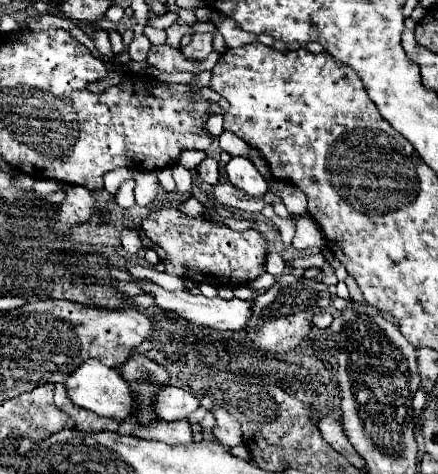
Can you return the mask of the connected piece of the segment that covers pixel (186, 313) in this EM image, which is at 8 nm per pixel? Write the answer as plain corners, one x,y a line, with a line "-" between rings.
139,283
143,287
143,291
147,295
151,295
155,299
155,305
163,311
171,311
183,319
187,319
189,323
201,327
201,329
217,329
217,331
241,331
243,327
247,325
247,319
249,319
249,311
251,311
251,305
247,301
241,301
241,299
221,299
221,297
213,297
213,299
207,299
203,295
195,295
195,293
189,293
185,289
181,291
167,291
155,283

